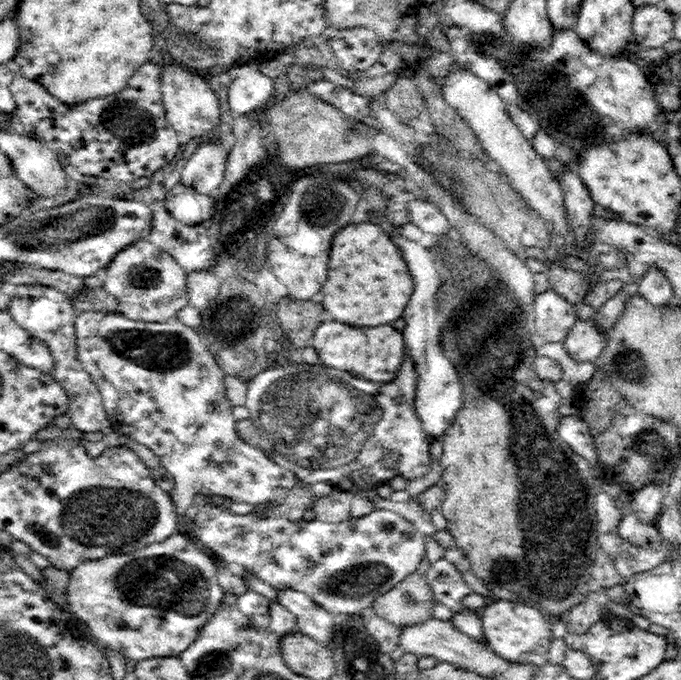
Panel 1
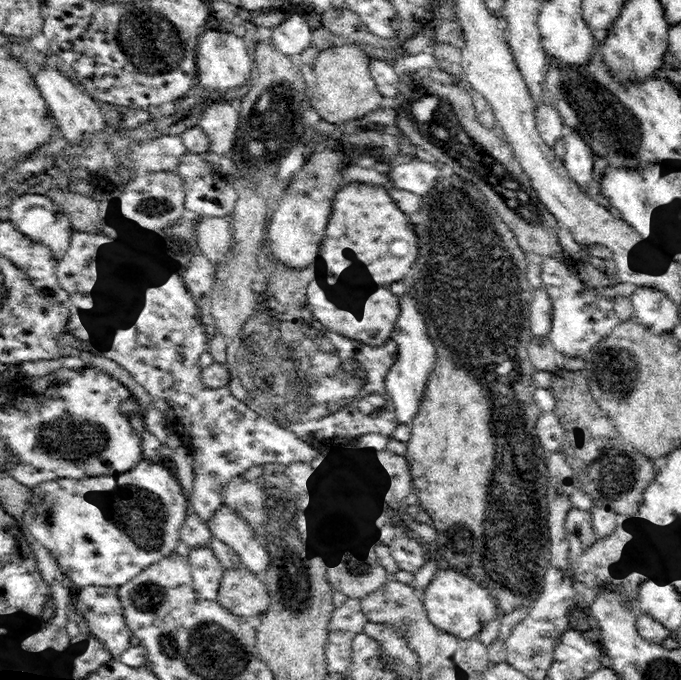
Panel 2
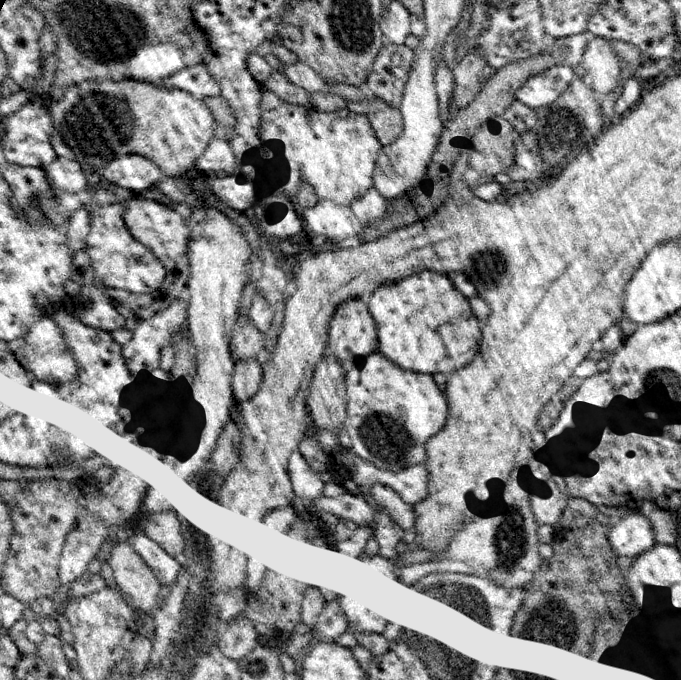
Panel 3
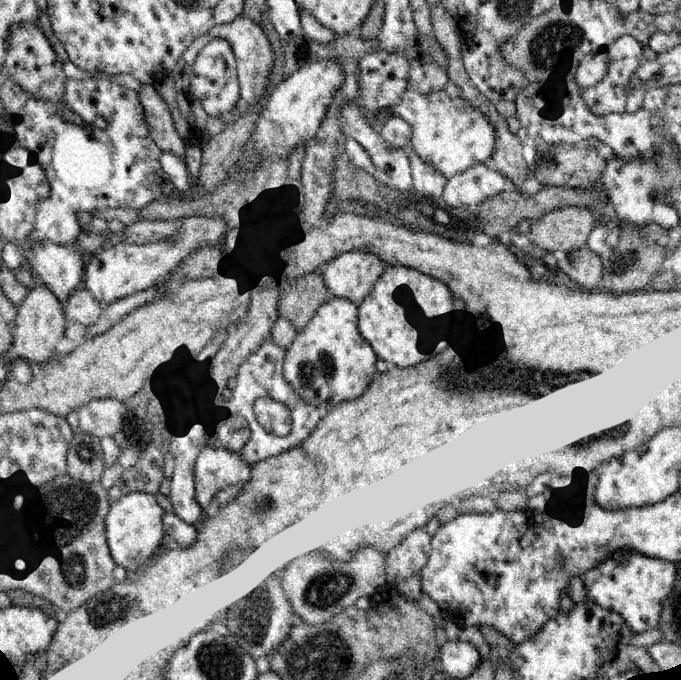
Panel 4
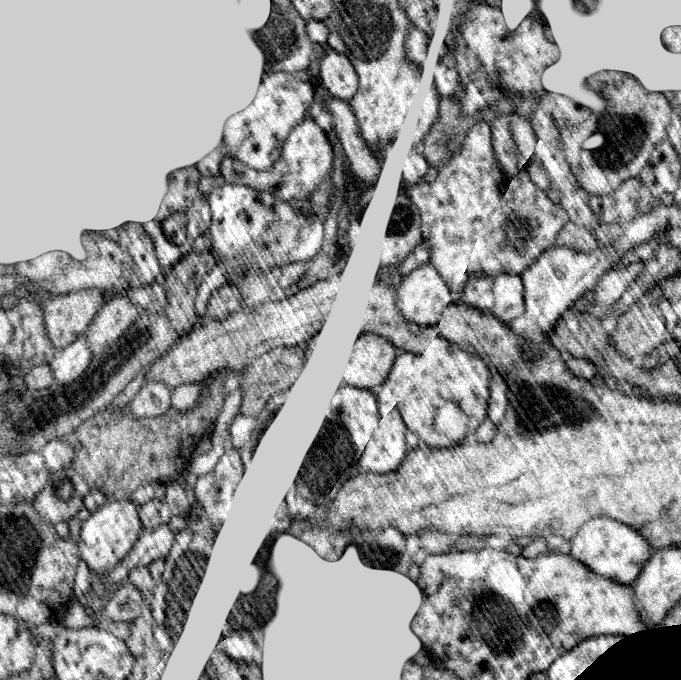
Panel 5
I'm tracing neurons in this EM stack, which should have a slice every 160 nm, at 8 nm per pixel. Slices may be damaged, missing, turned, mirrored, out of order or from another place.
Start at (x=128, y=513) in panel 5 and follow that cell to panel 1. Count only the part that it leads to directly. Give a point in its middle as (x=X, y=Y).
(x=516, y=631)

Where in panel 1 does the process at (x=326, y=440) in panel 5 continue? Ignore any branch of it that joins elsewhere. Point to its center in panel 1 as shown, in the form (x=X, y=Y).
(x=376, y=354)

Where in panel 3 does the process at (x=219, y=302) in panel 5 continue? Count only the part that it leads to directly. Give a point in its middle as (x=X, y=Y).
(x=247, y=377)

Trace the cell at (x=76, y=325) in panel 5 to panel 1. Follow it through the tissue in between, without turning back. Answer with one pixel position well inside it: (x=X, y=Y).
(x=307, y=658)

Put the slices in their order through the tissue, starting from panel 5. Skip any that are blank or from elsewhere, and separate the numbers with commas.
5, 3, 4, 2, 1

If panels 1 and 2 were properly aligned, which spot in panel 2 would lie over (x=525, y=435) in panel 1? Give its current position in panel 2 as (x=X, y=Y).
(x=498, y=417)

